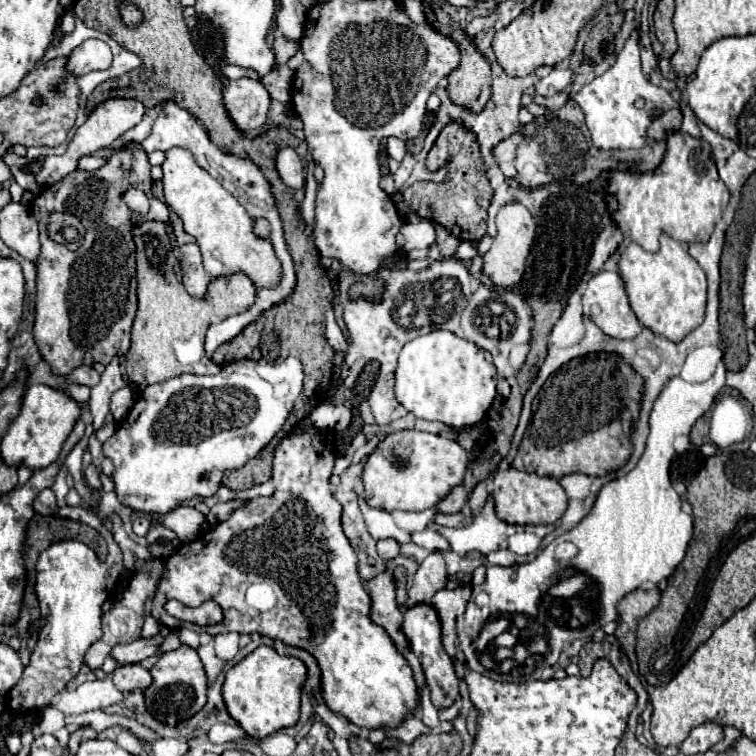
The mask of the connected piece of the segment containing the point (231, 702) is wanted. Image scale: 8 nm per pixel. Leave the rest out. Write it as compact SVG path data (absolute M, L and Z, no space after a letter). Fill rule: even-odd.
M260 645L240 663L236 663L222 685L222 697L230 717L244 729L248 737L262 739L270 733L296 725L300 717L300 687L306 677L302 661L278 655L272 647Z

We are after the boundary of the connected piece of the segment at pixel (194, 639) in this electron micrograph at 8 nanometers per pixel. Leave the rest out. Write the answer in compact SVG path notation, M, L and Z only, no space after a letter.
M176 629L176 633L178 633L178 637L180 637L182 643L190 645L192 649L198 647L198 633L196 633L196 631L190 631L190 629Z

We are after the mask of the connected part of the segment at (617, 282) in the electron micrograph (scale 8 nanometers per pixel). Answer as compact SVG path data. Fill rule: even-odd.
M602 268L600 272L596 273L586 283L586 289L582 293L582 305L584 305L584 317L590 317L606 335L610 335L614 339L632 339L642 331L642 325L638 323L634 311L630 309L618 269L607 271Z

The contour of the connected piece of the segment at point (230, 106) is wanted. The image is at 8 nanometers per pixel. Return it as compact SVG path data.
M228 81L228 87L224 87L224 103L234 125L248 135L260 133L262 125L268 121L270 95L260 81Z

